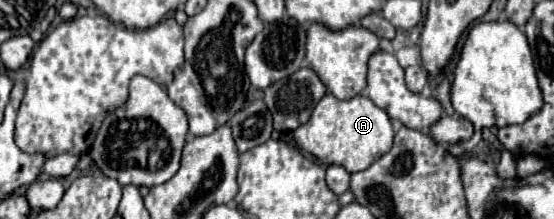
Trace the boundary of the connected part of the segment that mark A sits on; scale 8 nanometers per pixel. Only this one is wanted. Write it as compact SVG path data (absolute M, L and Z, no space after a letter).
M327 93L327 95L317 103L317 107L313 109L309 121L293 131L293 137L295 137L296 144L302 153L314 156L319 162L325 165L333 165L333 163L335 163L335 165L343 165L349 173L363 171L363 169L367 169L375 159L379 159L381 155L385 155L385 153L391 149L393 135L395 135L395 133L393 133L389 115L387 115L383 109L379 109L369 97L365 97L365 95L355 95L353 99L341 101L341 99L337 99L335 95L331 95L331 93Z

